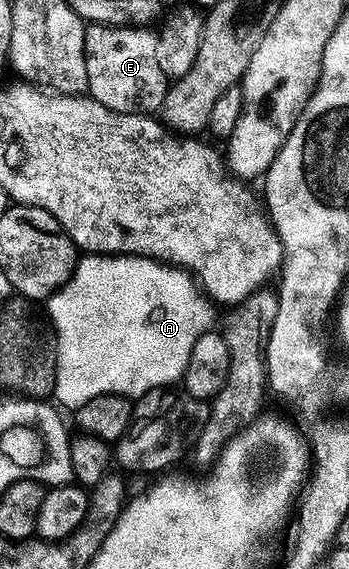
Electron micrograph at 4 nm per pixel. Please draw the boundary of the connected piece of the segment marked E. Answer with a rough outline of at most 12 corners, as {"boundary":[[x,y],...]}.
{"boundary":[[86,26],[89,97],[117,114],[161,111],[158,39]]}

